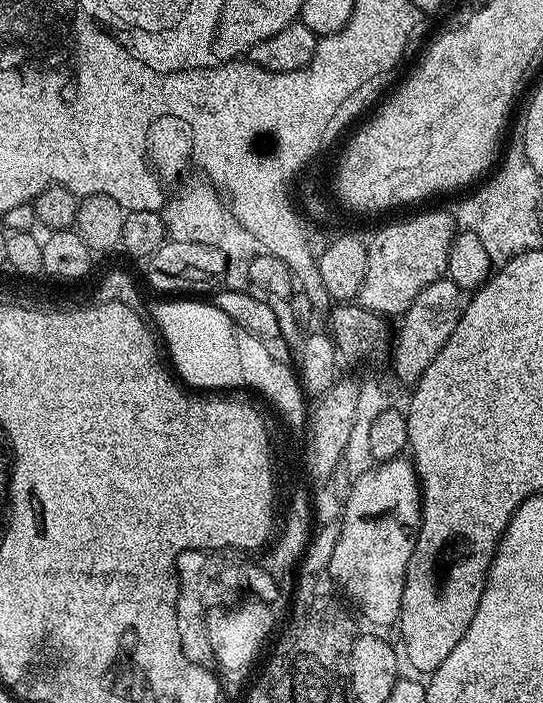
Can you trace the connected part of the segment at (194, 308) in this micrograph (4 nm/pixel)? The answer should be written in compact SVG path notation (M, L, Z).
M200 298L157 300L160 301L156 305L151 305L150 316L158 332L160 327L163 347L166 352L168 347L172 355L170 364L175 375L196 390L228 390L228 380L236 380L236 348L232 348L232 329L236 325L216 305L212 302L203 304Z

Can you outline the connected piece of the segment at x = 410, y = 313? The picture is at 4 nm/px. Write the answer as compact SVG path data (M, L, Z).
M441 278L426 286L418 298L412 300L411 306L403 313L400 322L402 326L398 330L398 336L394 338L394 345L390 354L392 370L395 376L407 386L415 385L425 372L426 366L437 356L442 346L449 341L454 327L460 320L463 309L462 290L453 280Z

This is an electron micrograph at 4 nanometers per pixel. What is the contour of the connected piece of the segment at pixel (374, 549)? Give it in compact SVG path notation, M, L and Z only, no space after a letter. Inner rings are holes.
M397 458L377 463L357 475L352 480L352 489L343 497L344 515L340 517L340 532L336 535L334 554L330 557L330 567L337 580L360 600L360 605L368 616L380 623L392 620L400 607L401 572L410 562L416 531L420 529L420 481L416 475L416 467L411 459Z

